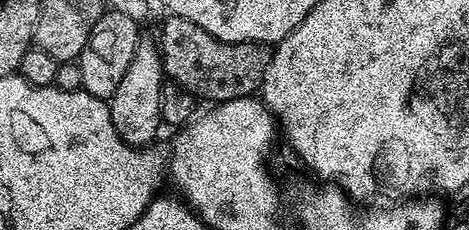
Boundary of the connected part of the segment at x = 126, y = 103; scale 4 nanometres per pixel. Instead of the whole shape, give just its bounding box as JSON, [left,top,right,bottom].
[109,43,165,147]

